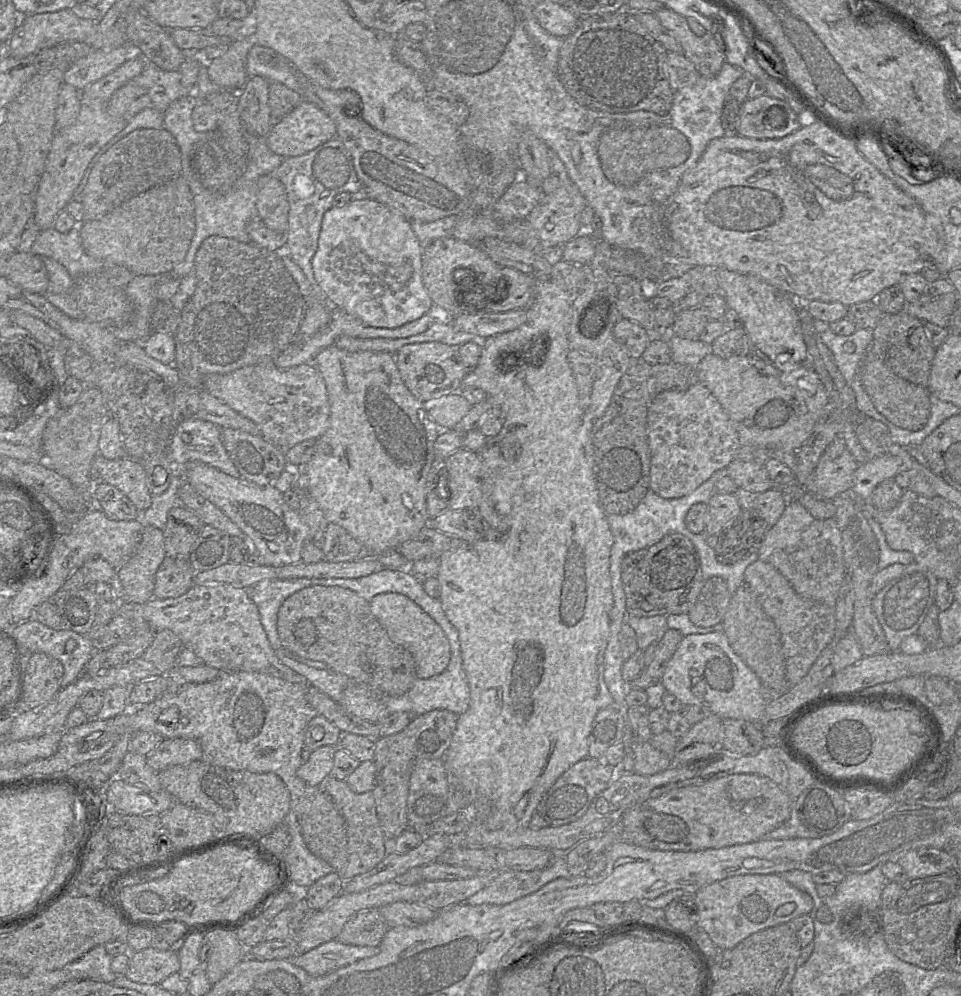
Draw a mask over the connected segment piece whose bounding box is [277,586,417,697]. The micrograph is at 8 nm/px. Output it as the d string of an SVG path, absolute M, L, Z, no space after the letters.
M313 586L292 594L279 608L277 629L283 649L308 660L324 662L331 670L364 682L386 695L402 696L417 680L412 654L390 639L387 631L372 614L370 603L349 589Z

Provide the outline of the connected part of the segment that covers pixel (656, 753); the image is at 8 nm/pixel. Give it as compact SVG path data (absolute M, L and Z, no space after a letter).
M633 740L628 750L633 758L633 772L639 775L656 774L672 765L671 754L655 749L650 741Z

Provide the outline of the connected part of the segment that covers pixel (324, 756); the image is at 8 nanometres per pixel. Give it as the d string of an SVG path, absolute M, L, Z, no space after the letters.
M334 746L314 750L310 759L298 769L297 776L312 787L322 787L323 781L330 776L333 769L335 751Z

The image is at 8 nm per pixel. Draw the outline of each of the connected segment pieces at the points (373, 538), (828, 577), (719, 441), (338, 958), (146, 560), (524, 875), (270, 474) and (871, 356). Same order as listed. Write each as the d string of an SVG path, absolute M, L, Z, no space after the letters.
M333 344L321 350L313 359L312 364L320 372L326 385L330 405L330 421L325 433L316 439L315 452L305 466L309 478L309 495L319 504L328 523L334 523L344 528L352 537L370 549L374 556L391 549L397 549L403 543L414 539L424 527L429 526L427 494L434 488L433 483L437 473L440 472L440 476L447 479L447 470L442 463L444 459L436 457L434 443L437 437L447 432L448 429L439 426L430 419L424 403L418 401L404 384L395 364L394 356L390 353L370 350L349 352Z
M788 499L778 521L767 530L758 558L774 566L798 595L835 606L846 569L842 536L834 518L816 519L797 499Z
M700 382L686 391L666 390L651 402L647 412L647 434L650 450L650 489L662 498L683 497L718 470L726 469L741 447L737 431L715 396Z
M335 938L290 960L311 976L319 977L378 953L378 946L347 945Z
M145 526L135 554L118 570L128 601L144 604L154 597L155 576L165 556L163 531Z
M555 854L553 861L539 870L501 870L486 887L461 903L469 905L508 904L538 891L545 884L560 877L570 877L570 874L564 854Z
M221 428L221 441L242 478L259 486L274 486L281 473L289 468L285 451L261 435Z
M868 351L860 365L859 378L876 410L895 426L921 430L930 416L928 388L910 383L894 374L874 353Z

